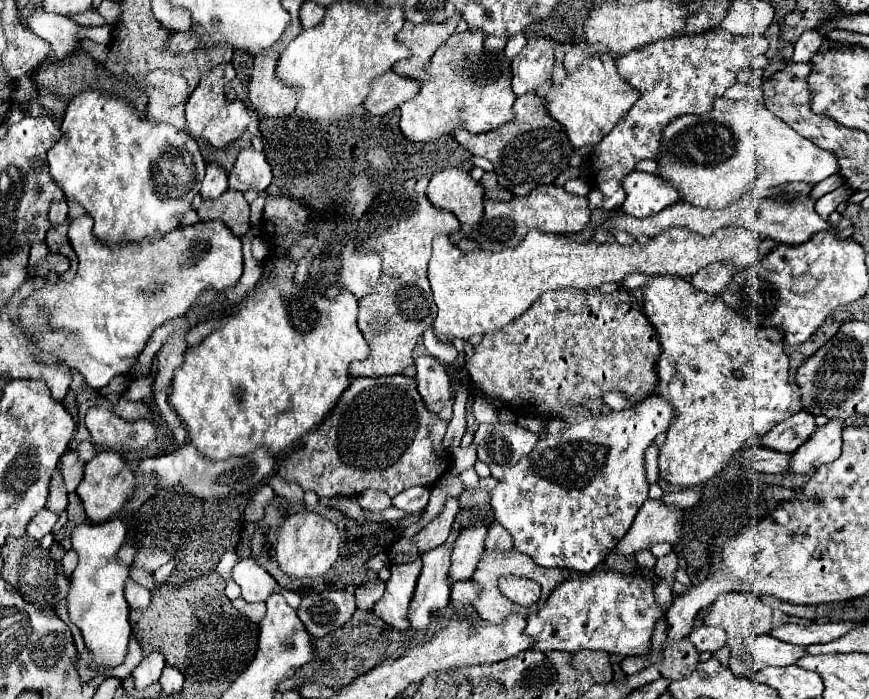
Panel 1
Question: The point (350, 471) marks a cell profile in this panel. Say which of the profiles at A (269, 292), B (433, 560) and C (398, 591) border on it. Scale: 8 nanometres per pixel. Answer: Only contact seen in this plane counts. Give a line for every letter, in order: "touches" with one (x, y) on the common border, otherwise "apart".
A: touches (322, 420)
B: apart
C: apart

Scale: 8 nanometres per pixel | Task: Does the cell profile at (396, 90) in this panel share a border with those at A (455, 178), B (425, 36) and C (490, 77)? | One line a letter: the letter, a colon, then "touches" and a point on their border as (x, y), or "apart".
A: apart
B: touches (406, 76)
C: touches (413, 97)

